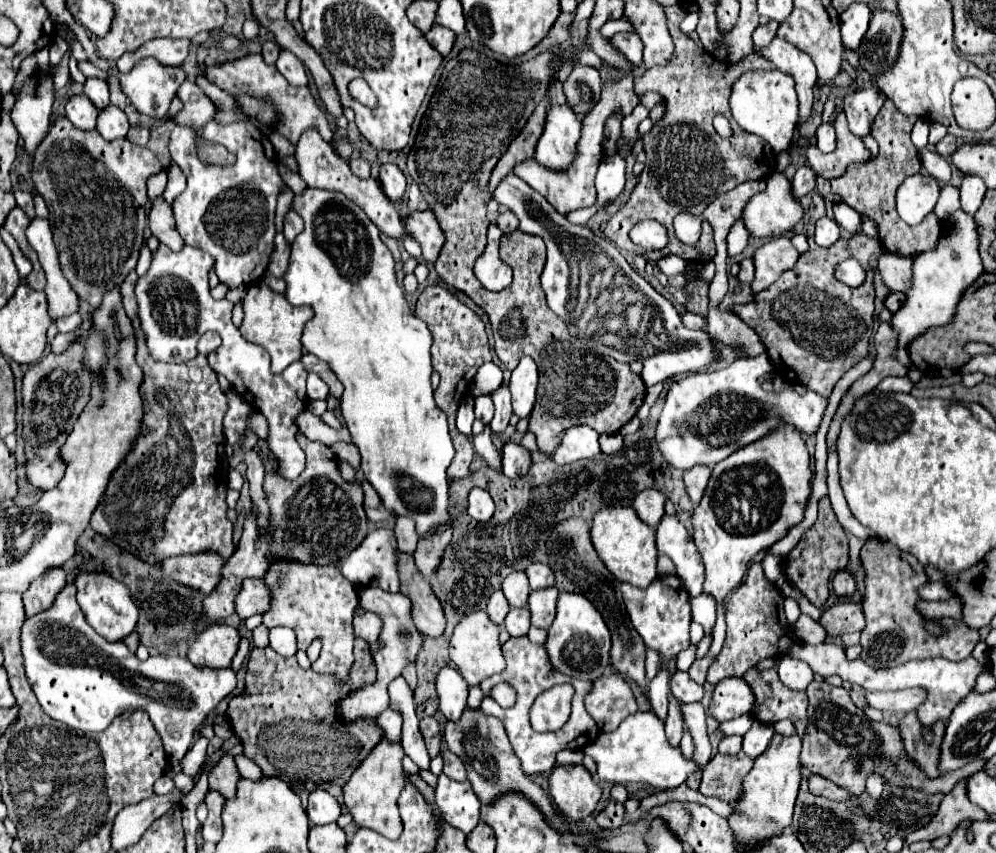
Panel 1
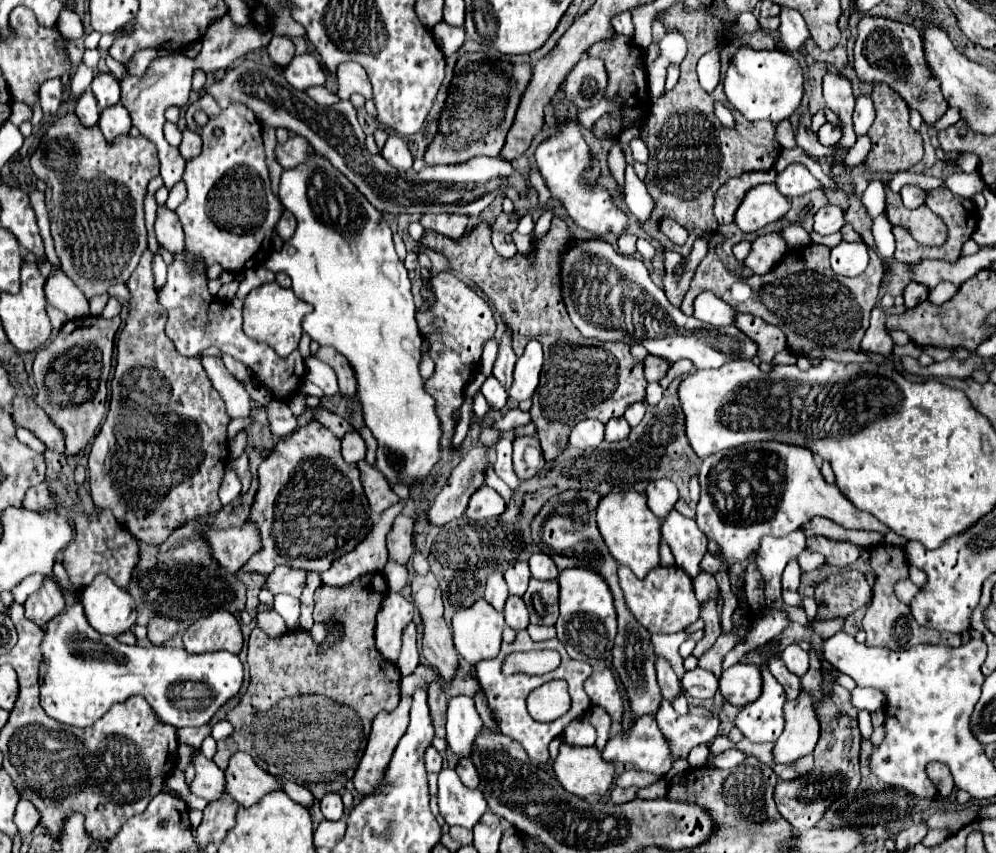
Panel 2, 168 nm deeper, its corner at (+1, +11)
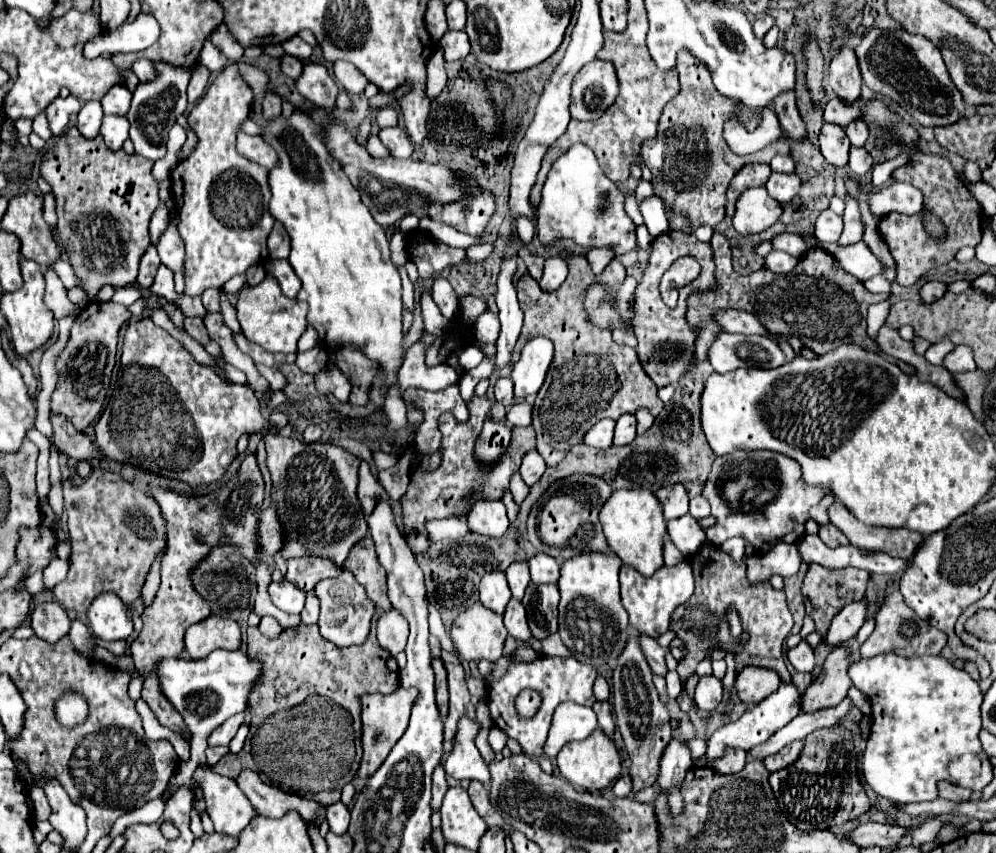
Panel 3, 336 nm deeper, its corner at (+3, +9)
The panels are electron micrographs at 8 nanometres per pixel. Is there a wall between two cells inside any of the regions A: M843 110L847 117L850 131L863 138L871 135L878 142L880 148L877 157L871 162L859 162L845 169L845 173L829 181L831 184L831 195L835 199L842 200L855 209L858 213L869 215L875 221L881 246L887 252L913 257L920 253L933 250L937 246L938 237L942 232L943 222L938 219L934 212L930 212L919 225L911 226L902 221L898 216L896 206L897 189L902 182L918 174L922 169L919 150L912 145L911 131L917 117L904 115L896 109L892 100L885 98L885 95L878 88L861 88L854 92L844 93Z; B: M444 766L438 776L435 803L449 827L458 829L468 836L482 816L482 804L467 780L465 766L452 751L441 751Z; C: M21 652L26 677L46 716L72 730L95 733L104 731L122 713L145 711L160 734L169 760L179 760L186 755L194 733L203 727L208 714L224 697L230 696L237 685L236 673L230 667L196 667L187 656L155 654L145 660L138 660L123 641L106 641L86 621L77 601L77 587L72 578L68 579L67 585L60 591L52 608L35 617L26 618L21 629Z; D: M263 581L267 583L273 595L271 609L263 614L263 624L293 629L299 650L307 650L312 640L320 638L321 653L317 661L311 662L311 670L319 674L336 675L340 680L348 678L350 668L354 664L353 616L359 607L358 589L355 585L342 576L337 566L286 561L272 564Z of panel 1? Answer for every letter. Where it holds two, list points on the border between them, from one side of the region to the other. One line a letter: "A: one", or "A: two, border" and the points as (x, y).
A: two, border (885, 98), (871, 125), (871, 134)
B: two, border (443, 774), (454, 780), (466, 780)
C: one
D: one

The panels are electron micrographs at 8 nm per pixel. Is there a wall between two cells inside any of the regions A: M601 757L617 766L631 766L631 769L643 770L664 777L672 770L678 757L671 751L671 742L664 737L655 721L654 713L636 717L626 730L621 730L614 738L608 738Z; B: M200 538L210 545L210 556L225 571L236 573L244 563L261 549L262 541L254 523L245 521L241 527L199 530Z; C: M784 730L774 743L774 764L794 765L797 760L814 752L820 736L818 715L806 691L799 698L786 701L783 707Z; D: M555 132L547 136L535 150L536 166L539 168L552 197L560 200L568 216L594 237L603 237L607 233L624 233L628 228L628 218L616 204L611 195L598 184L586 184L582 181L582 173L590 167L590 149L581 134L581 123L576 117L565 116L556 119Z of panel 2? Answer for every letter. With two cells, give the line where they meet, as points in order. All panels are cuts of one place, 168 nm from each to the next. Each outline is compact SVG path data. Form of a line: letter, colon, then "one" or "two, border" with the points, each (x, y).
A: one
B: one
C: one
D: one

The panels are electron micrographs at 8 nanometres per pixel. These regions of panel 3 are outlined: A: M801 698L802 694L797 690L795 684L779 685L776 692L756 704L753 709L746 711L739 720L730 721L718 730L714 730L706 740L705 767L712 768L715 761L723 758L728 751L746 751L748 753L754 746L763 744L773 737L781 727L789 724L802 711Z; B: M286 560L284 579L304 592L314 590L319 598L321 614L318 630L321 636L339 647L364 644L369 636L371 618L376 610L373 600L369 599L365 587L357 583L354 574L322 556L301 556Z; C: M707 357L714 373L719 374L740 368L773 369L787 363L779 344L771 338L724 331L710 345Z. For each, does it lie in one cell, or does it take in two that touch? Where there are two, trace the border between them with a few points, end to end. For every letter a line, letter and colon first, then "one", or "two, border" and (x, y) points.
A: one
B: two, border (342, 568), (333, 577), (321, 579), (314, 586), (314, 589)
C: one

